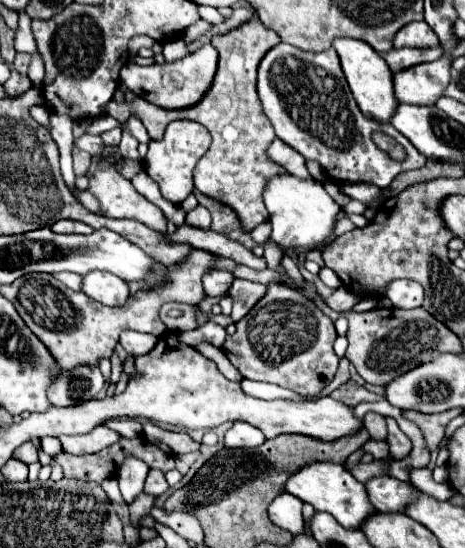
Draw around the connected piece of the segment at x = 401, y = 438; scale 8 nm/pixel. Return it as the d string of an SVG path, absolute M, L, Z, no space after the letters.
M385 417L385 419L387 419L387 429L389 429L387 443L389 443L389 449L391 449L391 455L395 459L407 457L409 451L411 451L411 439L399 429L399 425L393 417Z

